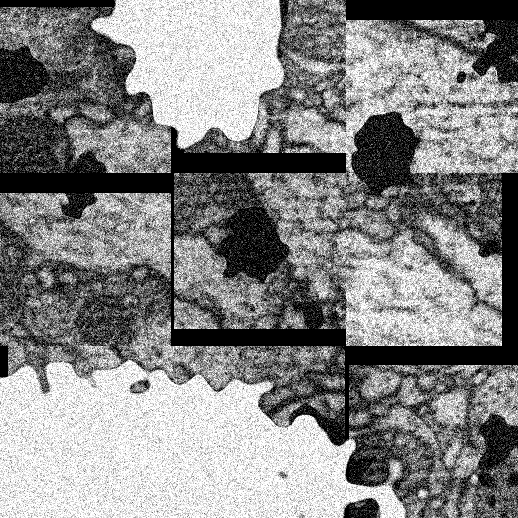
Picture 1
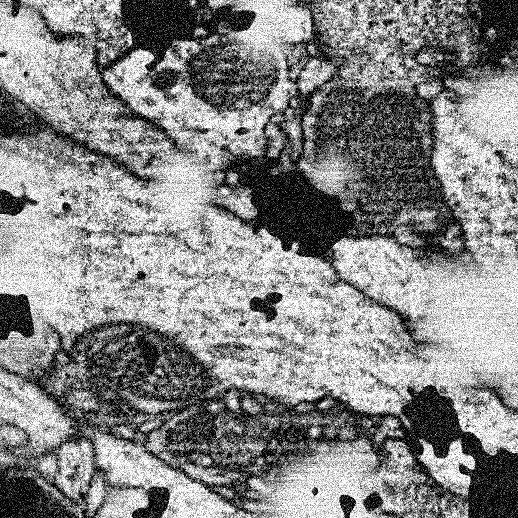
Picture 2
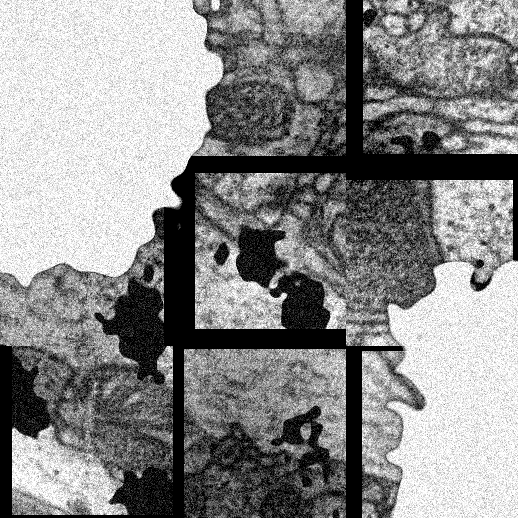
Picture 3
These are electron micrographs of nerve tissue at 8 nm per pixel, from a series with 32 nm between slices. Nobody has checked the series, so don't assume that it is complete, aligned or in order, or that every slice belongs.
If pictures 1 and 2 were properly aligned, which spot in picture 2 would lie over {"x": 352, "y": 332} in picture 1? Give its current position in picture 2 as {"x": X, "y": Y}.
{"x": 210, "y": 308}

